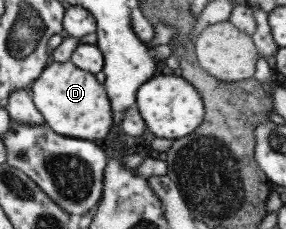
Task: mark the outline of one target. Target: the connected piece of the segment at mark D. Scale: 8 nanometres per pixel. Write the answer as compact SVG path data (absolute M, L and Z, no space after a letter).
M53 61L28 88L43 123L54 133L90 142L101 140L110 133L113 126L112 110L103 85L94 78L94 74L78 69L69 61Z

